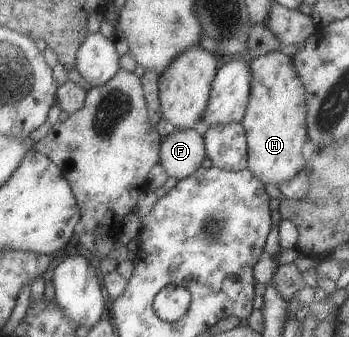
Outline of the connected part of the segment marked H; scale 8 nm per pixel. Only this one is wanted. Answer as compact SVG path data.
M279 49L272 50L248 63L250 70L250 90L246 108L241 118L246 137L248 155L247 168L260 182L271 183L275 187L278 183L288 182L297 171L304 169L304 160L301 156L301 147L307 139L306 109L304 85L297 77L292 57Z

